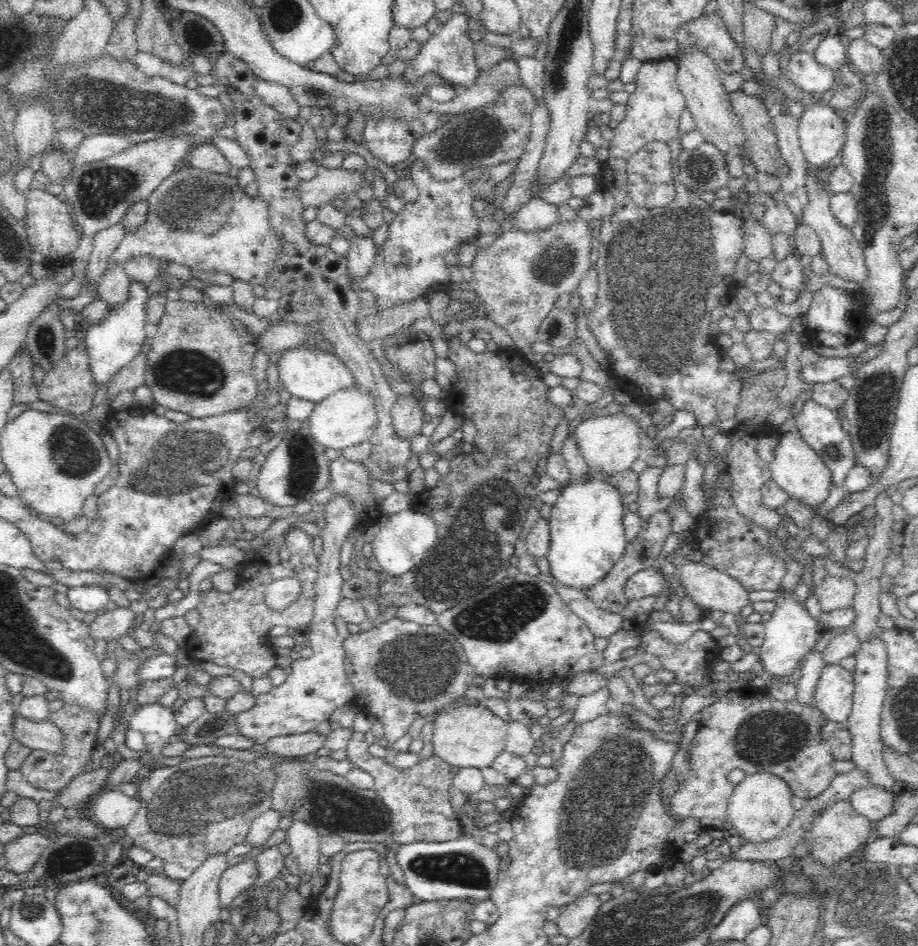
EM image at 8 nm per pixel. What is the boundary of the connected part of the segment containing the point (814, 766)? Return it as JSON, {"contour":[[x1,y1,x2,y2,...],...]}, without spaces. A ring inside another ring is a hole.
{"contour":[[755,682,745,688,729,691,712,706,703,708,701,714,702,717,698,720,700,727,689,748,693,765,688,772,688,778,683,780,666,805,669,816,676,822,690,817,704,829,732,833,733,825,728,819,727,806,735,785,728,781,728,774,736,768,744,770,746,774,771,772,788,783,794,796,805,799,815,799,821,795,836,778,836,771,832,767,835,758,830,753,827,741,820,737,820,729,826,722,817,707,804,707,796,699,782,703,764,692,762,682]]}

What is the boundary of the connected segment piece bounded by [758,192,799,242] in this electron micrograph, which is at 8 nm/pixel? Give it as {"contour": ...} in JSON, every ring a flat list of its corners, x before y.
{"contour":[[758,192,758,201,768,207,768,212,761,220,761,225,772,235,784,235,792,242,797,226,799,224,796,217,790,213,785,204,779,204,772,200,771,196]]}

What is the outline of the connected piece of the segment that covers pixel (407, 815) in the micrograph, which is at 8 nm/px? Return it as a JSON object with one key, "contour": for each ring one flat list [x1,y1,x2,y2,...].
{"contour":[[353,732,345,748,347,759,372,776,375,780,375,791,388,807,391,815,390,836,393,842,402,845,426,841,438,843,442,841,458,840,463,835,462,825,455,811,452,809,450,787,453,785,455,774,450,766,436,755,416,763,411,769,396,771,392,765,384,763,383,758,370,755,368,745,362,733]]}

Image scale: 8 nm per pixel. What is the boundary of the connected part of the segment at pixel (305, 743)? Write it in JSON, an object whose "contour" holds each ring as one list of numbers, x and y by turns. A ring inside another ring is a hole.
{"contour":[[314,731,299,735,276,737,265,744,266,749,264,750,278,756,298,759,307,754,317,753,318,750,325,747,326,739,326,734,318,734]]}

